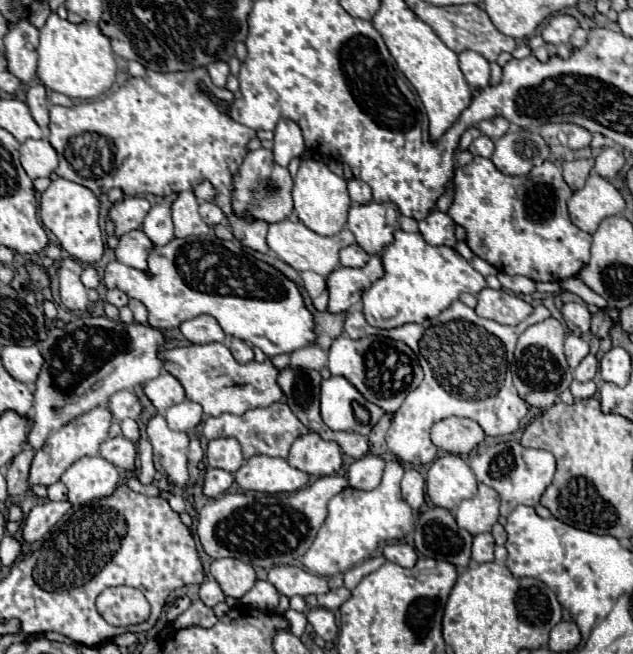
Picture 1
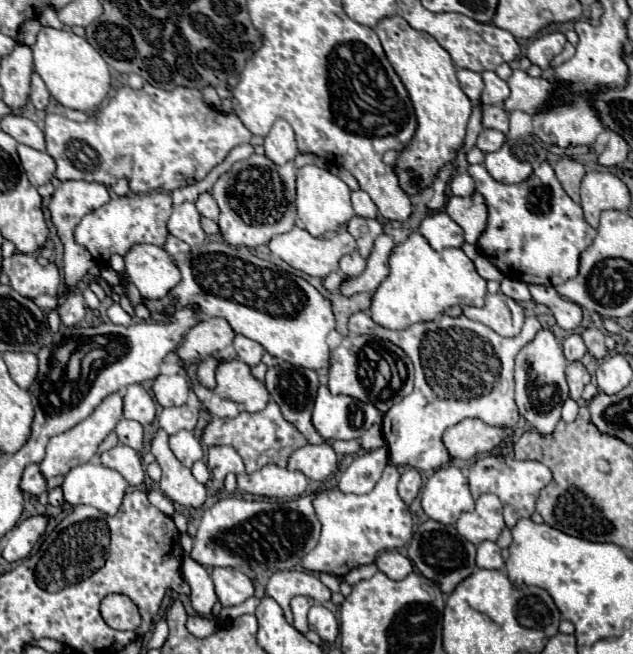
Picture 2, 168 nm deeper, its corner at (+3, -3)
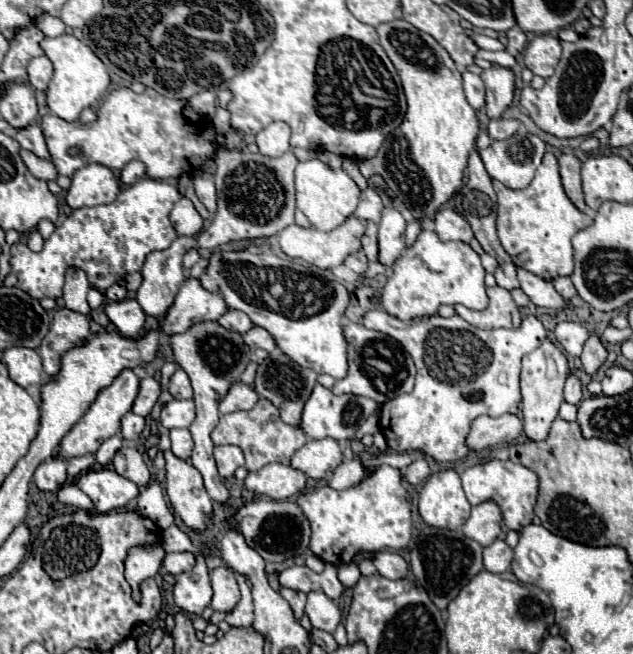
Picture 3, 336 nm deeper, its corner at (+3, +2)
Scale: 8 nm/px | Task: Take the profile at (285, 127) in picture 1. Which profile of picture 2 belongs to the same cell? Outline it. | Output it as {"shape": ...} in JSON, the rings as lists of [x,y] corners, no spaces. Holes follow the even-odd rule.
{"shape":[[[278,119],[270,133],[264,139],[264,153],[270,161],[274,161],[276,165],[284,165],[286,161],[294,159],[298,155],[296,149],[296,137],[294,137],[294,129],[290,127],[288,121]]]}

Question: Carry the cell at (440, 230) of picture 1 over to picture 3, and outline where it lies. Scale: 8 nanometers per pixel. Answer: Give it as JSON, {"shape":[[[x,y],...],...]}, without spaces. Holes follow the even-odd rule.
{"shape":[[[444,208],[444,210],[436,212],[434,230],[436,230],[436,234],[442,242],[450,242],[450,240],[470,242],[474,238],[474,234],[472,234],[470,226],[466,224],[466,220],[452,208]]]}

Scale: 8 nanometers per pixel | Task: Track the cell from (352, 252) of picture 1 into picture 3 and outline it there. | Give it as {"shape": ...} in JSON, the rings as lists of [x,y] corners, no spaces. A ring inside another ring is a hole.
{"shape":[[[358,250],[356,254],[350,254],[348,258],[346,258],[346,262],[344,262],[348,268],[352,268],[356,274],[362,274],[364,270],[366,270],[366,266],[368,266],[368,260],[366,260],[366,256],[364,256],[364,252],[362,250]]]}

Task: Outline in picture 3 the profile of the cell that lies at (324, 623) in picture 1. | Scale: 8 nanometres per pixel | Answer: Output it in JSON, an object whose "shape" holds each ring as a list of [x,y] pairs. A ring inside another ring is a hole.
{"shape":[[[310,592],[306,604],[306,616],[310,618],[314,628],[334,634],[336,626],[342,620],[342,612],[334,600],[330,600],[324,592]]]}

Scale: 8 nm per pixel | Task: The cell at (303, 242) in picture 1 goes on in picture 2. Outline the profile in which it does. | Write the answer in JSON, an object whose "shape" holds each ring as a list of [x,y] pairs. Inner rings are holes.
{"shape":[[[294,227],[290,233],[284,233],[284,235],[278,235],[274,237],[270,243],[268,243],[272,255],[284,259],[288,265],[292,265],[294,269],[298,271],[304,271],[306,275],[312,275],[312,277],[326,277],[334,271],[338,271],[338,261],[340,257],[356,251],[356,241],[354,237],[348,233],[348,231],[342,231],[338,233],[336,237],[332,239],[318,239],[318,237],[312,237],[306,229],[298,229]]]}

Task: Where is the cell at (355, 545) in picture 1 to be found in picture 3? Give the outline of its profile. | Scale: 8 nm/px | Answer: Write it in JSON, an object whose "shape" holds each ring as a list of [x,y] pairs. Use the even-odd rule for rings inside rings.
{"shape":[[[386,464],[376,468],[370,480],[354,488],[338,492],[330,486],[320,486],[308,494],[300,494],[298,504],[312,526],[310,550],[326,564],[346,564],[362,552],[400,550],[406,548],[412,538],[413,520],[400,470]]]}

